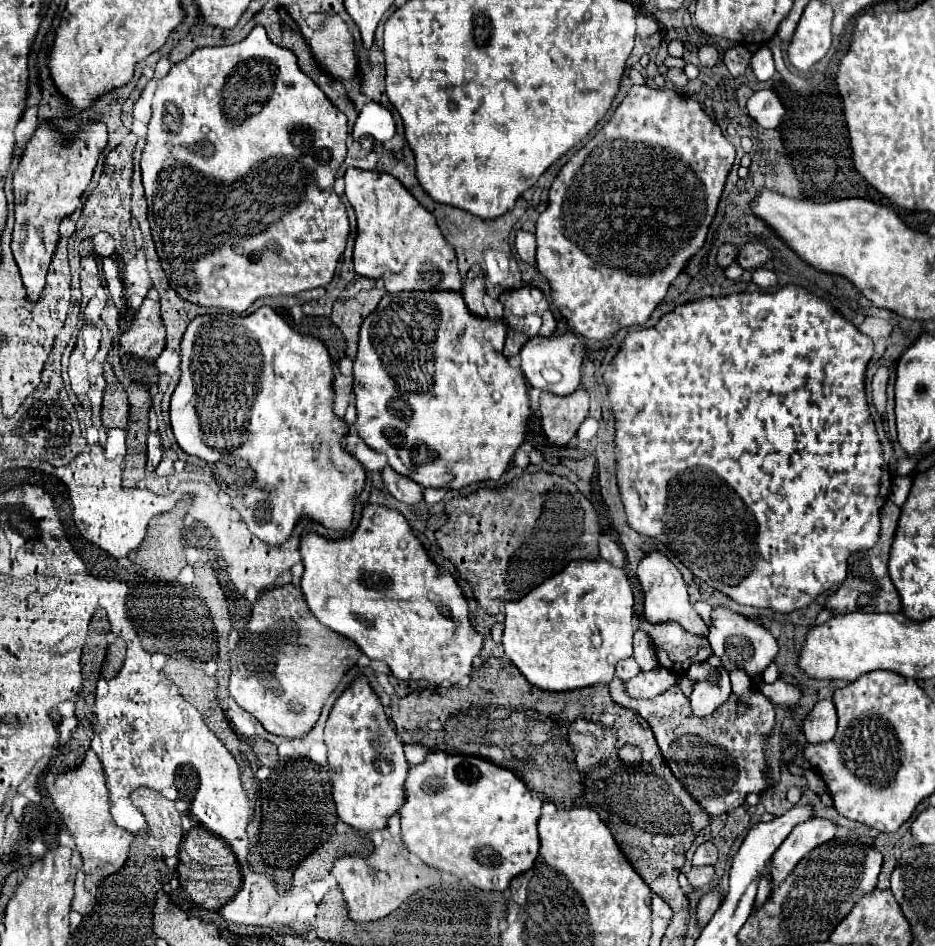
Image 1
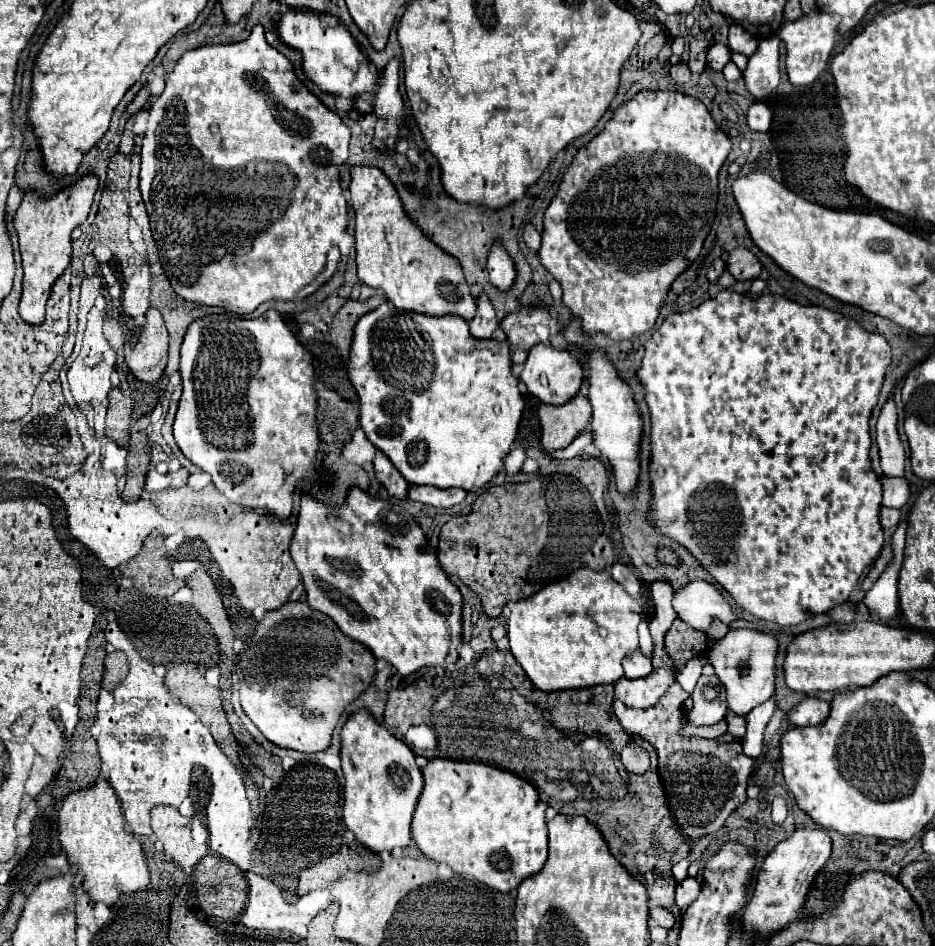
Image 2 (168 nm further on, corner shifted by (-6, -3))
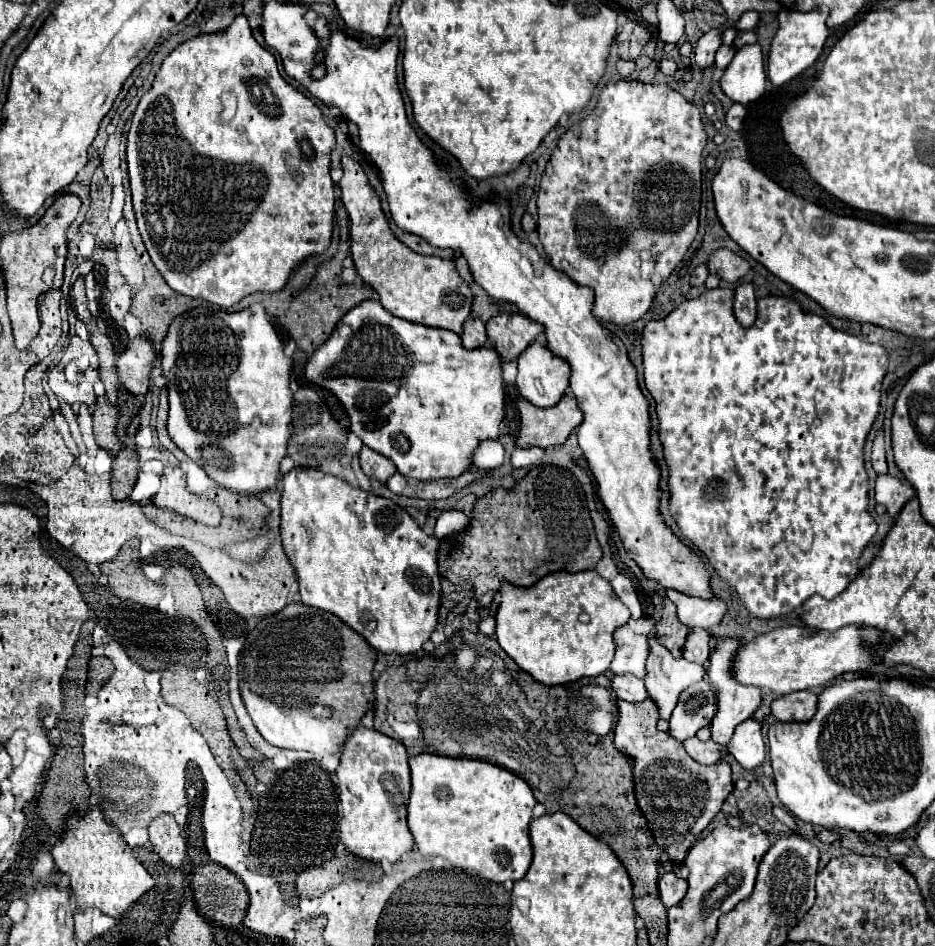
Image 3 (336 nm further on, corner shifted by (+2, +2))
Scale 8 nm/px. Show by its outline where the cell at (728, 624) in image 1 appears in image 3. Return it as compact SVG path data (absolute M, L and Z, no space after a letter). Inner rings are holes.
M724 637L718 641L718 645L712 649L710 653L710 667L708 667L708 681L716 693L718 699L718 711L712 719L712 741L726 745L734 733L734 727L742 721L746 721L748 717L752 717L752 713L758 709L762 695L760 689L752 689L752 685L736 685L736 681L732 681L732 673L728 673L728 669L732 669L732 653L736 653L736 649L740 649L742 639L738 637Z

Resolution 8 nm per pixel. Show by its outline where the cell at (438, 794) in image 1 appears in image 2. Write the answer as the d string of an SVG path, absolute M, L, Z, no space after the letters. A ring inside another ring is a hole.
M446 758L428 760L428 764L422 768L422 776L424 790L412 816L412 838L424 856L436 862L446 862L452 870L466 870L466 878L484 882L486 886L492 886L500 892L510 892L518 888L524 878L542 870L548 856L548 836L544 822L544 812L548 804L540 800L530 782L490 764Z

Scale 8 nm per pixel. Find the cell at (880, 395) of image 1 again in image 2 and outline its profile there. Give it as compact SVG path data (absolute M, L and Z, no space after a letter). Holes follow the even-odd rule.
M888 400L886 406L880 412L878 424L876 424L876 442L880 448L880 464L884 470L884 476L904 476L904 448L898 438L896 430L896 404L894 400Z

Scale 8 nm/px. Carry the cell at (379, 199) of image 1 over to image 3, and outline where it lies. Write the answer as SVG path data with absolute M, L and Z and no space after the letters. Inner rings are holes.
M342 157L344 177L340 179L342 201L350 217L350 251L354 259L356 273L364 283L380 295L384 309L396 317L408 319L412 323L422 323L430 327L442 327L462 333L462 323L470 315L472 293L468 285L458 275L452 261L440 257L424 257L412 253L390 229L388 219L382 211L380 197L368 183L368 177L360 163L352 157Z

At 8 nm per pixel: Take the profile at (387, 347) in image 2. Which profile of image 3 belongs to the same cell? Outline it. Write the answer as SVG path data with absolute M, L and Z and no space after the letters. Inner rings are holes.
M368 299L360 305L356 305L356 309L348 311L336 325L334 333L328 337L328 341L324 345L320 345L320 349L316 349L316 353L310 357L308 365L306 365L306 379L330 389L344 405L348 417L350 417L350 431L354 435L358 435L362 439L364 445L368 445L370 449L382 453L384 457L388 457L398 473L402 473L404 477L412 477L418 481L436 481L436 479L456 479L462 473L466 473L468 469L472 469L472 453L478 449L478 445L486 439L498 439L500 435L500 423L504 419L504 405L506 405L506 391L504 391L504 381L502 381L502 359L496 353L496 349L492 347L480 347L480 349L464 349L460 335L458 333L448 333L448 329L432 329L428 325L416 325L412 321L404 321L400 317L394 317L392 313L388 313L380 301Z

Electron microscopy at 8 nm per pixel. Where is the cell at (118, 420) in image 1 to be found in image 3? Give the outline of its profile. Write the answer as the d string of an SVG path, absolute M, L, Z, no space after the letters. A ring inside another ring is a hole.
M106 395L98 397L94 409L94 435L96 443L112 457L116 457L120 451L120 441L116 437L116 423L118 423L118 407L112 405Z

